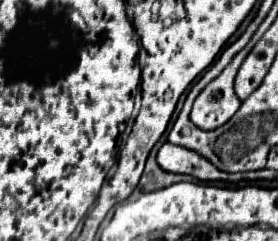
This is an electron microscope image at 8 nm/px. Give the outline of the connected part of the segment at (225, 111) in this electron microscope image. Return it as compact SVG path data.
M254 33L248 45L228 63L228 67L200 91L190 111L190 119L196 127L216 129L224 125L230 119L230 115L236 113L236 109L240 107L240 99L236 99L236 93L232 91L232 79L236 77L240 63L248 55L248 49L256 45L256 41L258 33Z

